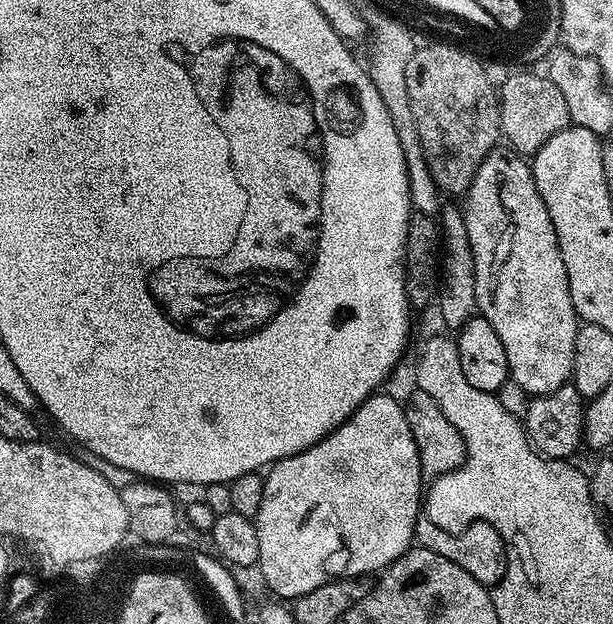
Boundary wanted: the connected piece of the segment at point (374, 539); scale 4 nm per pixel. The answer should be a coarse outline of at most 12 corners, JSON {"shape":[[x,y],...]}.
{"shape":[[376,393],[266,472],[257,571],[284,600],[382,572],[425,480]]}

